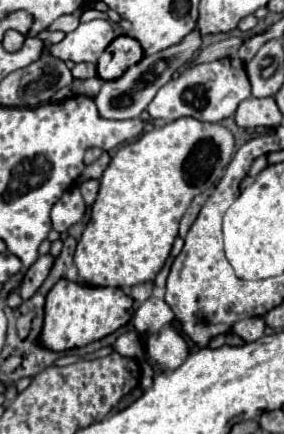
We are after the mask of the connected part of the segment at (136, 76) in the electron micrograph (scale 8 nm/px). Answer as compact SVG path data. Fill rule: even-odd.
M193 31L179 45L173 45L161 53L155 53L155 55L147 55L137 65L129 67L119 79L105 81L99 95L95 97L95 103L97 103L101 117L113 119L113 121L139 117L147 109L147 105L151 103L155 93L173 77L173 73L179 67L183 67L185 63L189 63L193 59L193 55L199 51L199 47L201 47L201 35L197 31Z

